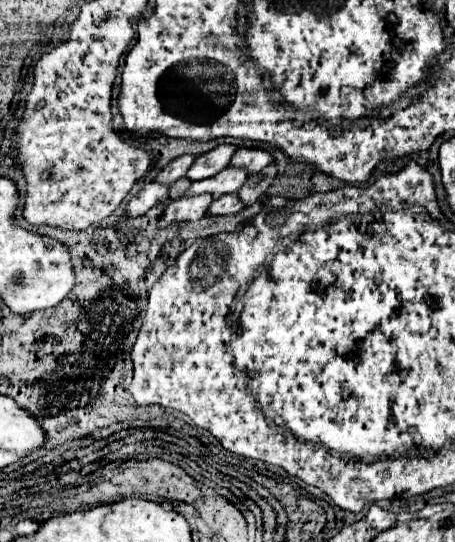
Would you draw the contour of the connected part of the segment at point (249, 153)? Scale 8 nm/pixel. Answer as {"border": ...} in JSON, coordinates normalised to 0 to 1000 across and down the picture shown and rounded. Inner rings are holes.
{"border":[[[527,271],[519,279],[519,286],[510,290],[505,304],[510,308],[536,308],[545,312],[545,319],[571,319],[585,304],[593,304],[602,297],[598,282],[571,271]]]}

